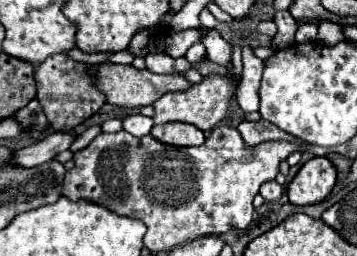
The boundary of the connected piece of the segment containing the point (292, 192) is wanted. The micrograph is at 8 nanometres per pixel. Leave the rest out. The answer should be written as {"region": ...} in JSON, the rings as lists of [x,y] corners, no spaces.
{"region":[[[327,157],[307,161],[287,185],[287,197],[293,205],[321,203],[337,181],[337,169]]]}

